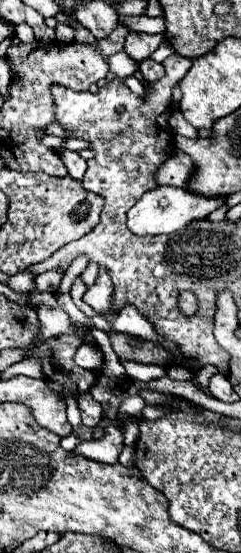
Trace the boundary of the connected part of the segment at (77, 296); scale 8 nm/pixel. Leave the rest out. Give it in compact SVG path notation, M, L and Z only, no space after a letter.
M79 275L73 282L70 295L73 302L75 303L75 305L81 312L85 313L85 315L87 315L88 317L93 317L97 315L97 313L95 313L94 309L87 306L82 300L82 297L84 293L86 292L86 290L87 288L82 282Z

